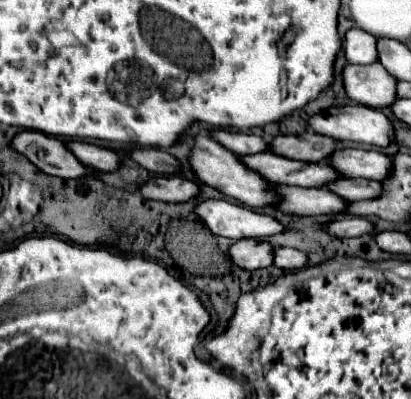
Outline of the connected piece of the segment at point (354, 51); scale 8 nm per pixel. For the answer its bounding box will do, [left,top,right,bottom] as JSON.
[344,29,376,65]

